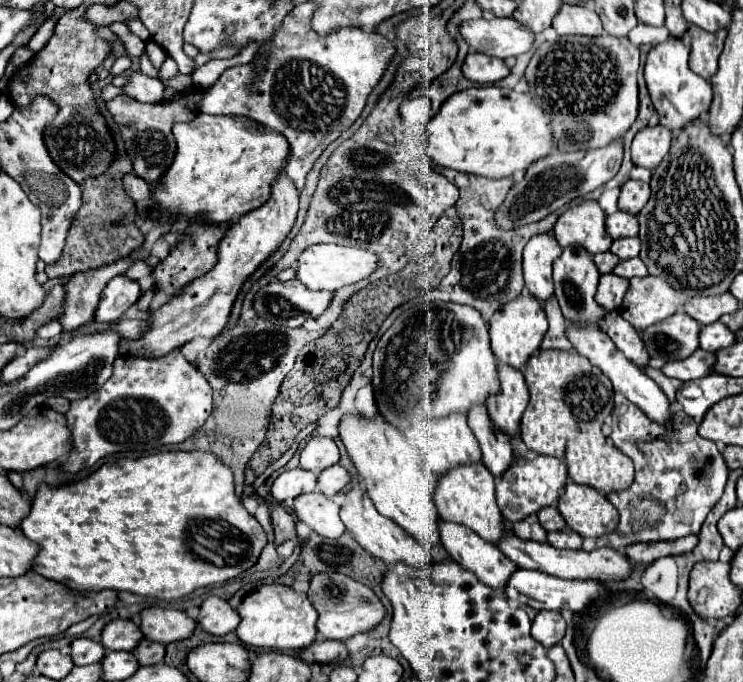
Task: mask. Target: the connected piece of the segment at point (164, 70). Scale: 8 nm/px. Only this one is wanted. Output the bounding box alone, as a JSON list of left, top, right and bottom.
[160,56,178,82]

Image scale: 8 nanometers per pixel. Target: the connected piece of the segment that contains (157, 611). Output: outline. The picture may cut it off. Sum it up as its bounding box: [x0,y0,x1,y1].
[140,608,196,644]

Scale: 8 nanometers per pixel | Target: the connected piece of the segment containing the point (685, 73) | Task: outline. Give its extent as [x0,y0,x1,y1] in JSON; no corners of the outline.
[644,38,712,132]

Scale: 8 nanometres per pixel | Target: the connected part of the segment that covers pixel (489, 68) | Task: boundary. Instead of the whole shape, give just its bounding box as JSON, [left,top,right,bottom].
[462,52,510,84]

